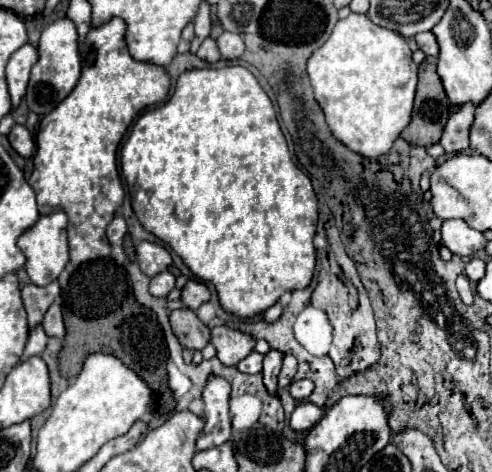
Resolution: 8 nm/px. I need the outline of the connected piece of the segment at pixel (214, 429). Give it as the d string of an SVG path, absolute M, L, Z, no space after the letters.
M208 376L208 382L202 392L204 398L204 420L206 426L198 436L196 448L208 450L220 446L230 440L230 414L228 414L228 398L230 384L220 376Z

